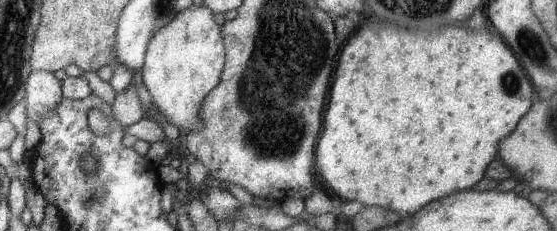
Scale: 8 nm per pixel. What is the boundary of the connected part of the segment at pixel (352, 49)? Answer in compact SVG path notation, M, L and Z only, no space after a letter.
M370 17L346 39L344 47L340 49L338 65L334 69L334 81L330 85L328 103L324 109L326 113L322 115L320 137L316 141L314 150L315 170L320 173L322 181L338 195L338 203L340 199L344 199L344 201L358 201L362 205L384 207L400 215L416 213L428 201L440 199L452 191L468 189L484 177L486 167L497 155L498 141L512 133L518 120L533 104L533 90L524 69L518 65L510 47L489 27L470 31L458 25L444 25L432 31L408 31L408 29L398 29L396 25L390 25L388 21L378 21Z

